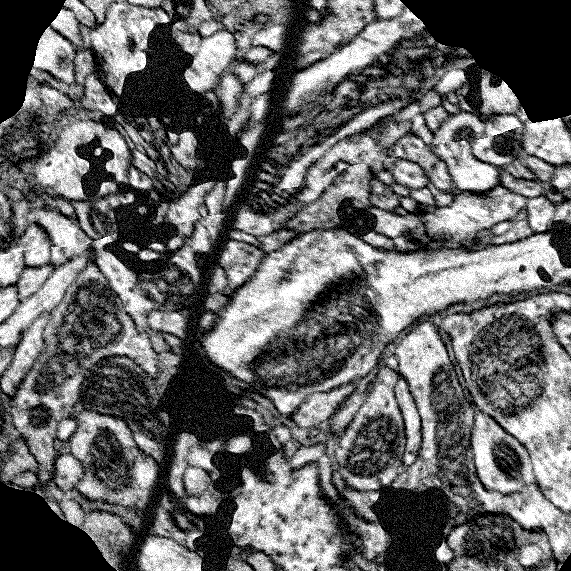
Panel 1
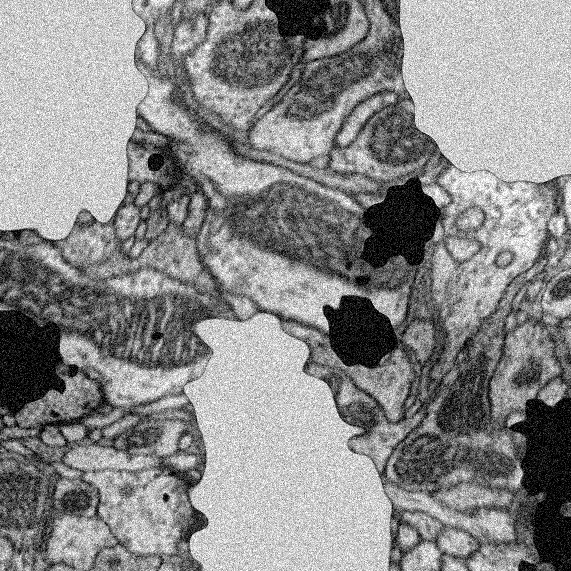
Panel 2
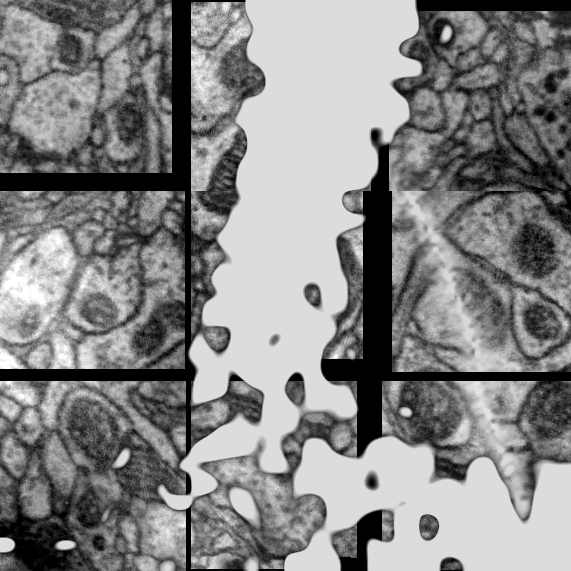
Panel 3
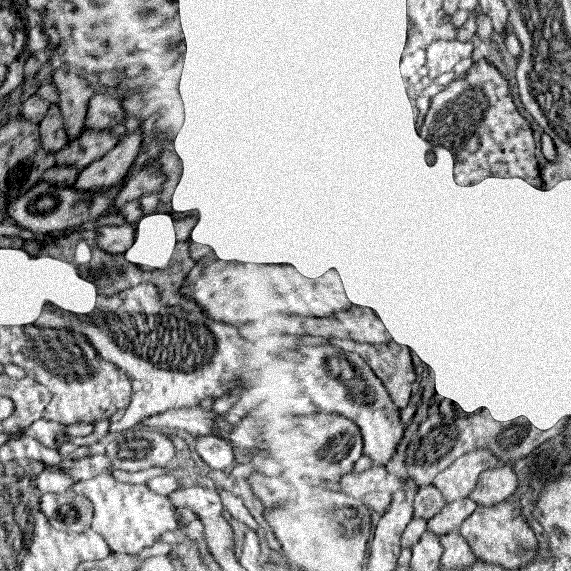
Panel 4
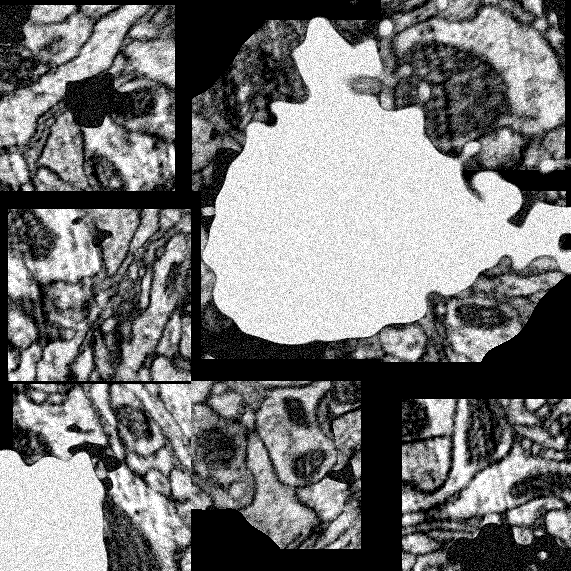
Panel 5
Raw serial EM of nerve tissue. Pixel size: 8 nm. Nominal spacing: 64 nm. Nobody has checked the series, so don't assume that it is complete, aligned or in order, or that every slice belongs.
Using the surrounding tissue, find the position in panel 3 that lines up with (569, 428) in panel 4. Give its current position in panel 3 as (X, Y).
(88, 568)

